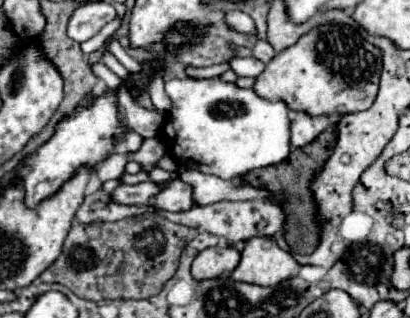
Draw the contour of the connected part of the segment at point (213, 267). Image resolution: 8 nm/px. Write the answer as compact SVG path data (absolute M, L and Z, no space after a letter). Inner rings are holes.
M211 246L201 250L193 260L193 278L217 278L223 272L231 272L239 264L239 252L233 246Z

